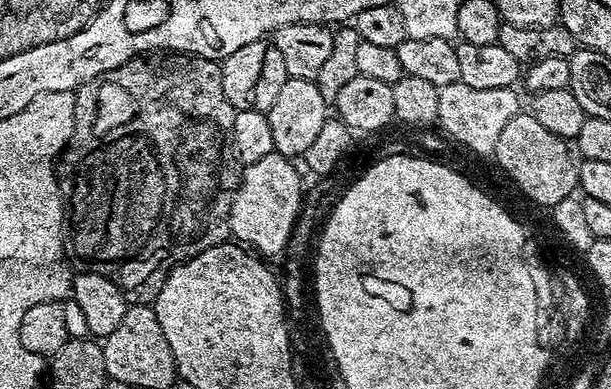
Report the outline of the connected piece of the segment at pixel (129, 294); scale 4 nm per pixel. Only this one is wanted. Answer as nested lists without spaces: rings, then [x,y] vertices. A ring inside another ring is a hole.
[[[184,53],[137,55],[133,59],[128,59],[123,65],[95,77],[87,87],[88,90],[97,91],[97,99],[82,98],[74,111],[69,147],[77,147],[77,151],[85,147],[85,155],[81,155],[77,163],[69,163],[69,167],[65,167],[65,179],[77,179],[77,191],[73,191],[73,207],[69,207],[69,235],[72,238],[72,247],[66,247],[64,255],[68,255],[71,248],[74,249],[74,255],[80,258],[82,268],[107,277],[107,281],[115,281],[115,285],[119,285],[119,289],[125,292],[125,298],[130,304],[149,305],[163,289],[165,279],[173,270],[176,259],[181,261],[190,259],[203,249],[224,243],[230,238],[229,210],[233,195],[237,191],[237,184],[241,181],[241,171],[229,164],[235,159],[233,126],[237,112],[223,93],[221,63],[216,59],[204,59],[198,55]]]

